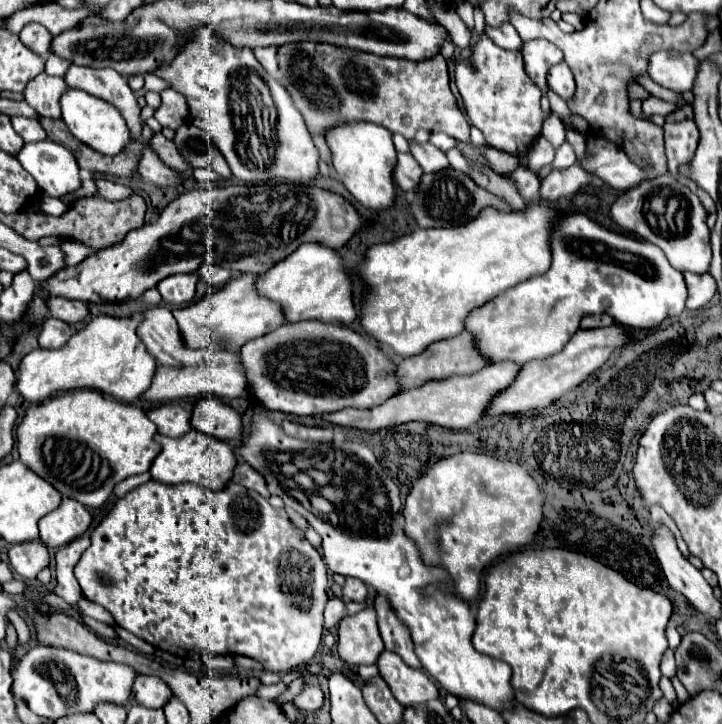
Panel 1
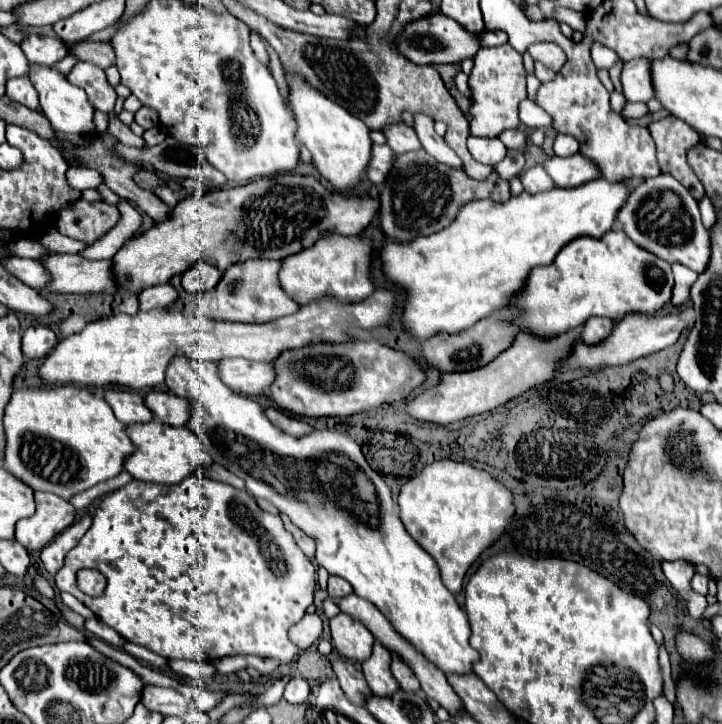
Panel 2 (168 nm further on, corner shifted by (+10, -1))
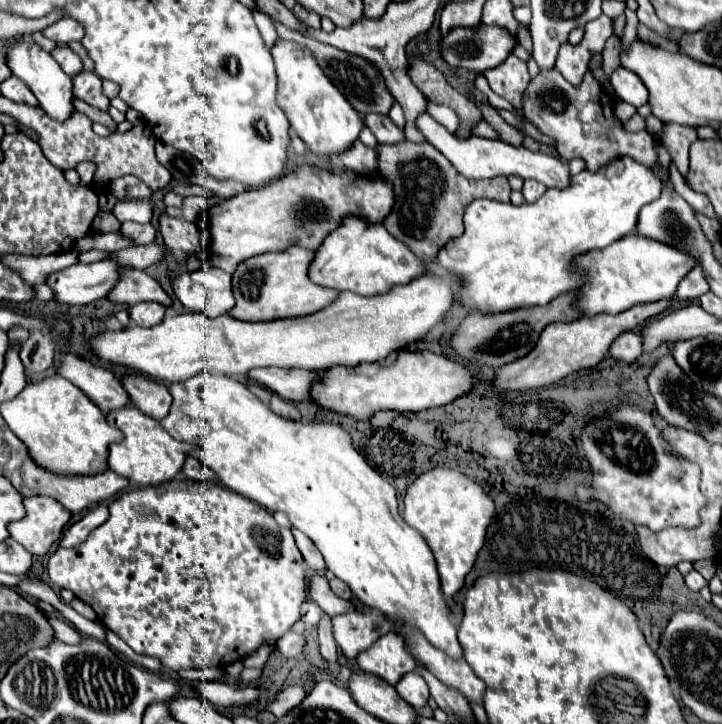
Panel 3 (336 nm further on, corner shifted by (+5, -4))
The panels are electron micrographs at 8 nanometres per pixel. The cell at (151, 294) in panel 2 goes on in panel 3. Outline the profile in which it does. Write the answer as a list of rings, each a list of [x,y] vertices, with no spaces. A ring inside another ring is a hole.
[[[141,302],[129,308],[129,318],[137,324],[137,326],[155,326],[163,320],[165,310],[163,306],[155,306],[155,302]]]

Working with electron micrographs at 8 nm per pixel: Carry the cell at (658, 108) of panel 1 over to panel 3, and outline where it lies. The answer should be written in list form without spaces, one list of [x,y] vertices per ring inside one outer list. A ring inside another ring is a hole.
[[[617,102],[617,104],[613,106],[613,112],[615,112],[615,116],[617,116],[621,122],[625,122],[625,120],[629,120],[629,118],[637,112],[637,108],[631,106],[631,104],[625,104],[625,102]]]

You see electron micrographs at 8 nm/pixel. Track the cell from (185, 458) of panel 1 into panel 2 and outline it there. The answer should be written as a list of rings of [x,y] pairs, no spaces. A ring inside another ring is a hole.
[[[154,421],[154,423],[144,423],[142,427],[128,427],[126,433],[138,449],[134,451],[134,455],[126,459],[124,469],[138,481],[174,485],[180,479],[196,473],[200,467],[212,465],[210,455],[204,451],[200,441],[188,427],[170,427],[166,423]]]

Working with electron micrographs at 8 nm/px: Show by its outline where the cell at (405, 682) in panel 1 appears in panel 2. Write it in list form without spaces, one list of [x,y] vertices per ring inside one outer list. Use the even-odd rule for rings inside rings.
[[[378,641],[374,643],[370,659],[362,663],[362,673],[370,689],[374,691],[374,695],[384,697],[384,695],[394,695],[396,691],[400,691],[398,681],[390,673],[390,651],[386,651],[386,647],[382,647],[382,643]]]

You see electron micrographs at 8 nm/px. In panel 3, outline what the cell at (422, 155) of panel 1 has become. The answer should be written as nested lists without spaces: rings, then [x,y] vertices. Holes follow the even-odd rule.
[[[365,114],[361,120],[373,132],[377,142],[381,142],[381,144],[397,144],[399,140],[403,140],[403,130],[397,128],[391,122],[389,116],[383,116],[383,114]]]

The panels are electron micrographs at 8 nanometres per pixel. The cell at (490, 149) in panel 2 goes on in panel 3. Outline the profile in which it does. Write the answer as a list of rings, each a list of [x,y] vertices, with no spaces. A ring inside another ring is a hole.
[[[421,114],[415,120],[415,126],[423,134],[423,138],[429,144],[433,144],[443,156],[447,156],[451,160],[451,164],[459,170],[459,174],[463,174],[465,178],[487,180],[487,178],[495,178],[495,176],[519,176],[523,180],[527,180],[527,178],[537,180],[541,184],[545,184],[547,188],[567,188],[569,170],[555,156],[549,156],[543,152],[531,152],[525,146],[511,146],[503,140],[489,140],[489,138],[479,138],[479,136],[459,138],[457,134],[451,134],[449,130],[445,130],[429,114]]]

